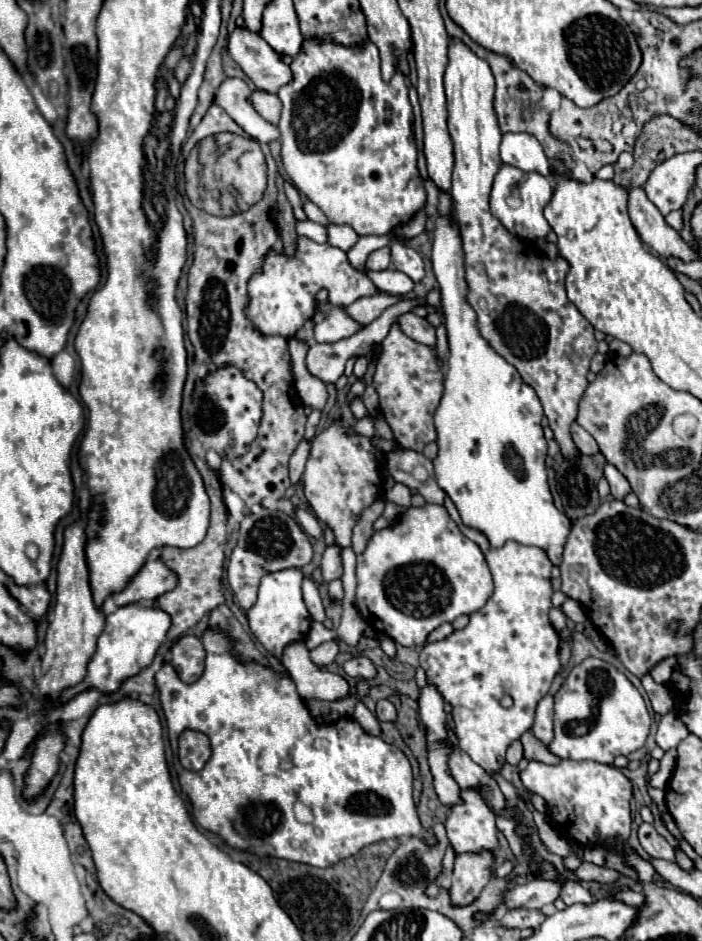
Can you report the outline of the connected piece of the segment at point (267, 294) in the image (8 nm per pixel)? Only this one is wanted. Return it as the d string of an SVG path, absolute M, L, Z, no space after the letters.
M297 236L297 252L293 256L269 250L263 260L263 270L249 278L249 302L245 306L245 316L253 322L257 332L291 340L295 332L315 316L315 294L319 290L327 290L329 304L347 306L359 300L361 296L371 296L373 282L349 264L347 254L343 250L331 244L317 244L311 238Z

